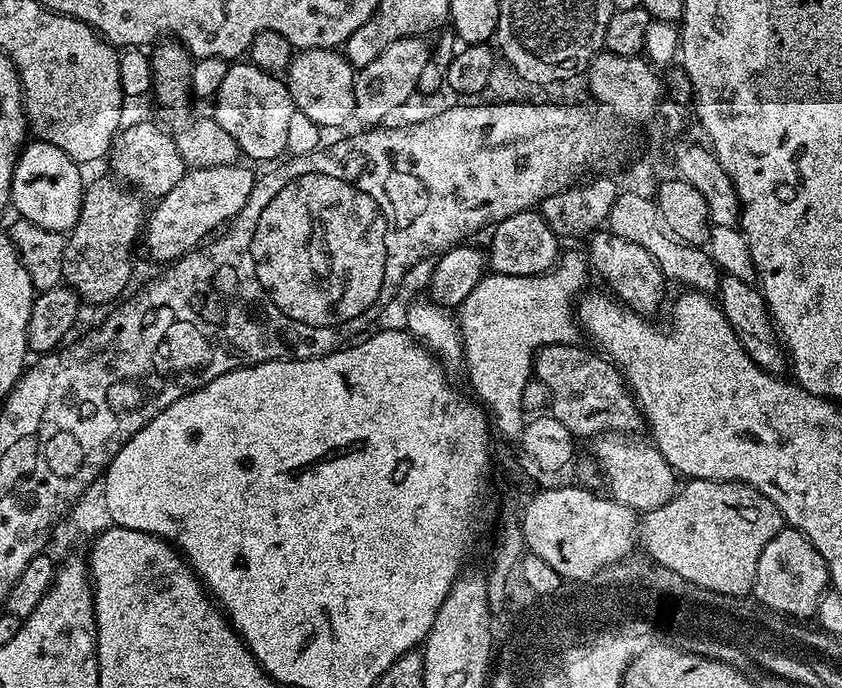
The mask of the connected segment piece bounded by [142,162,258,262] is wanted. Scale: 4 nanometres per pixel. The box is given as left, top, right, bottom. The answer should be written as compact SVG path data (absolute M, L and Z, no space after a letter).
M237 162L230 166L185 171L178 186L174 186L170 194L159 197L160 208L153 212L151 209L147 213L142 229L142 244L148 247L148 252L154 259L164 260L163 262L179 260L184 253L203 245L210 234L236 219L237 214L246 206L252 187L258 179L257 173L252 173L242 165L243 163Z

